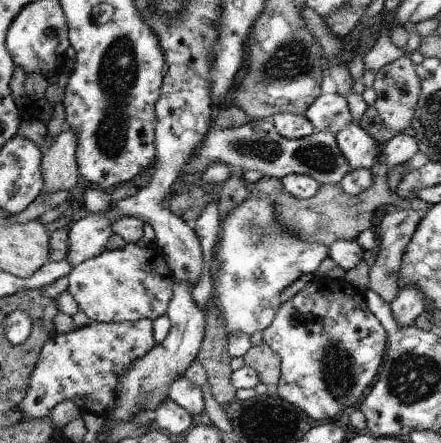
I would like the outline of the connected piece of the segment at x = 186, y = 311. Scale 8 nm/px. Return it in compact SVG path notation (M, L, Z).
M177 280L175 295L169 303L168 311L171 321L170 331L165 340L156 343L151 351L147 352L144 358L137 360L133 366L120 376L119 391L116 392L116 404L109 411L105 420L114 423L129 422L133 420L133 414L148 411L151 414L158 405L163 404L169 399L168 392L174 380L183 377L185 372L196 362L199 347L204 337L206 327L206 317L201 312L191 296L193 285Z

